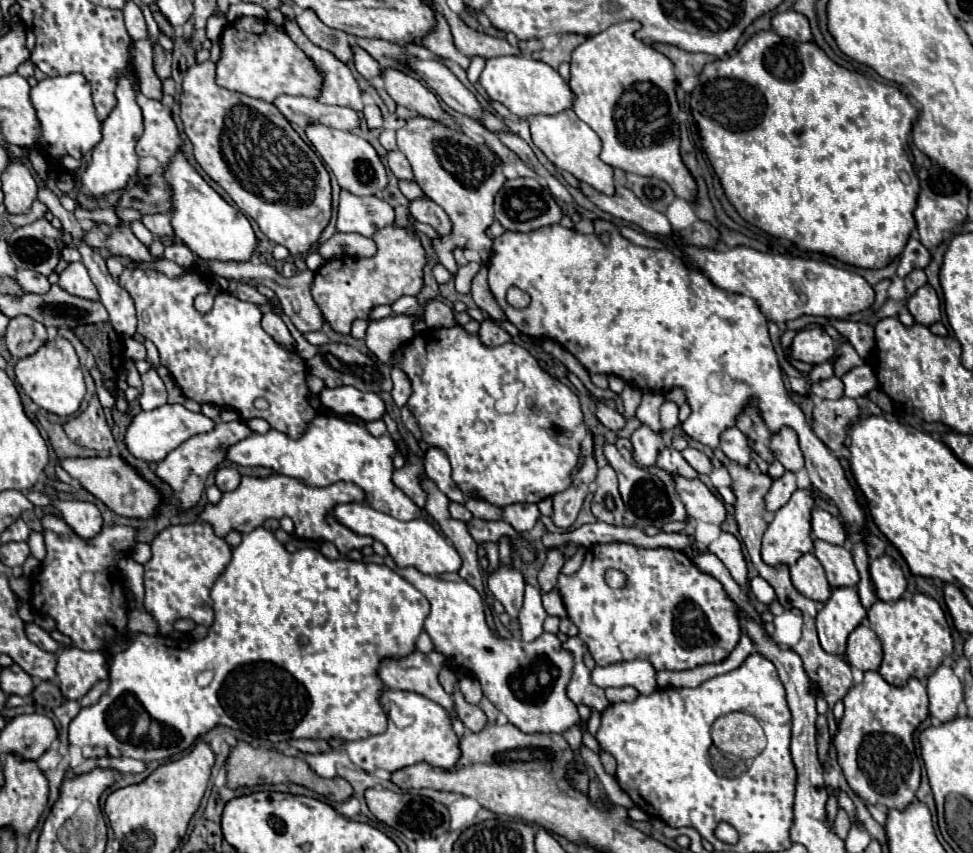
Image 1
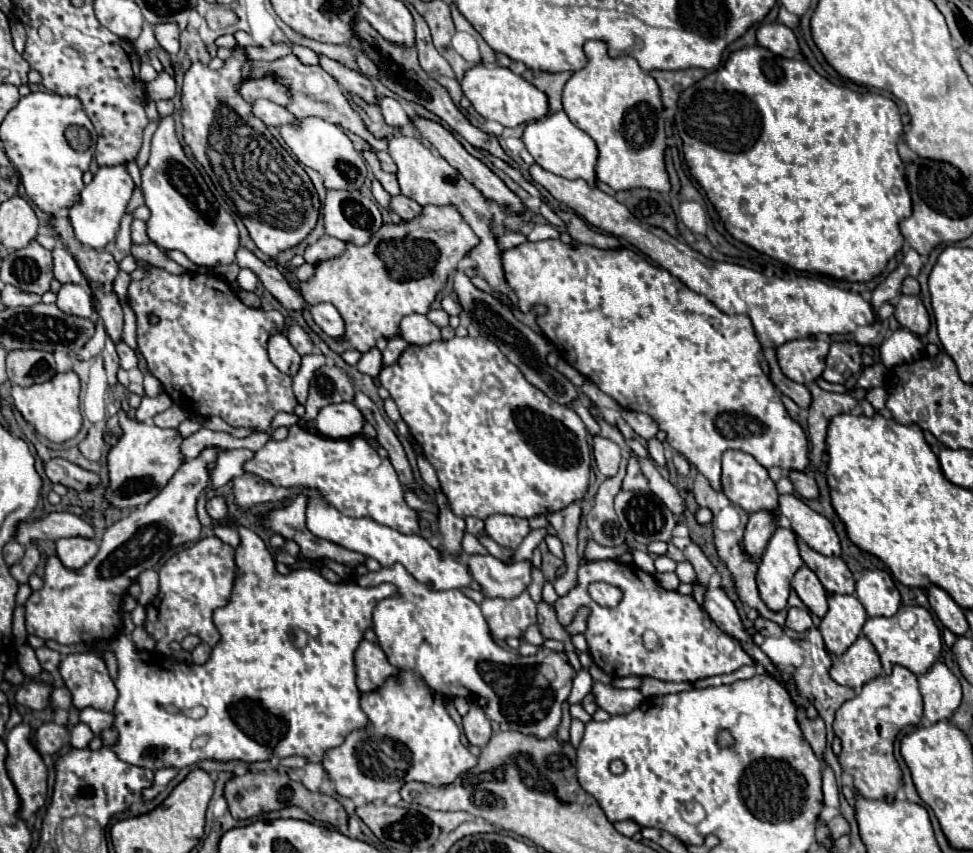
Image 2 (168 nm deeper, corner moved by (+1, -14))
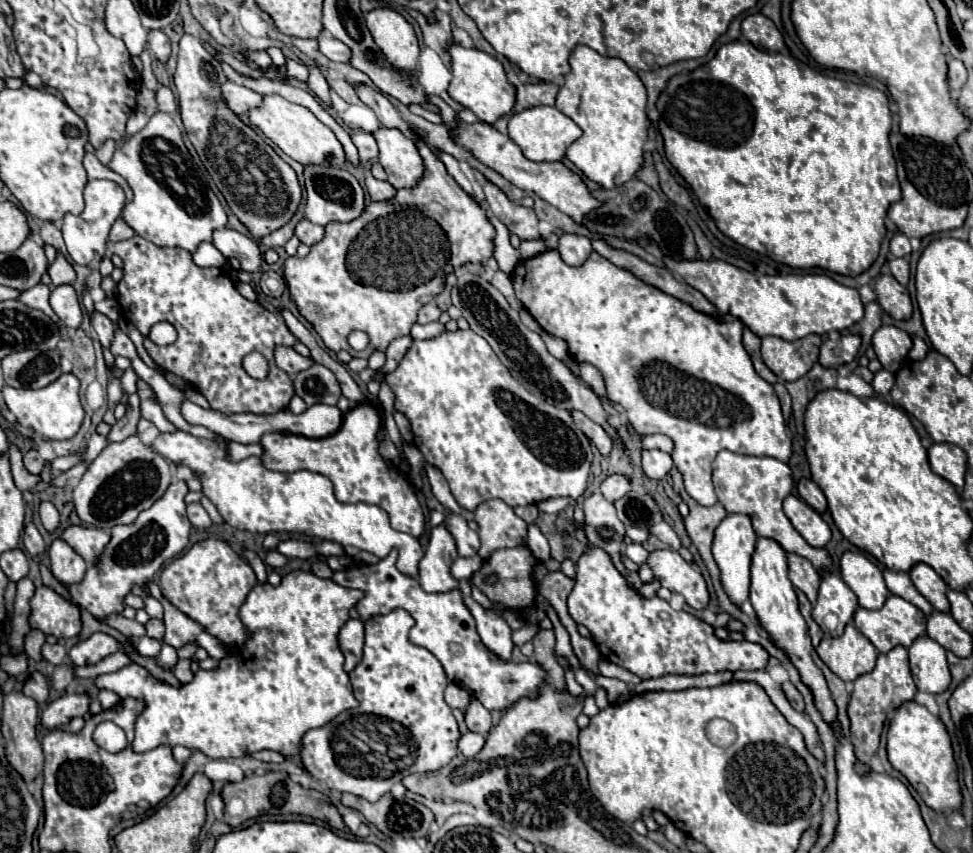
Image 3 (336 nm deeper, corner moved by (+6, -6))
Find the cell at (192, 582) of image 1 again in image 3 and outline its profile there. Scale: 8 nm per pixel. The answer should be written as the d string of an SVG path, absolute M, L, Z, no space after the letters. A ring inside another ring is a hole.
M205 539L195 543L183 557L169 563L159 579L163 595L183 613L199 621L213 637L227 647L243 647L249 639L247 627L241 623L237 611L243 605L247 593L257 585L253 569L225 543L217 539Z

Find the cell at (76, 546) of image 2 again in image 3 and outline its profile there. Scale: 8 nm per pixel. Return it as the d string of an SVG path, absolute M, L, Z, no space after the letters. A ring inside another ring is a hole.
M55 539L49 547L51 573L63 585L75 585L85 577L87 563L63 539Z

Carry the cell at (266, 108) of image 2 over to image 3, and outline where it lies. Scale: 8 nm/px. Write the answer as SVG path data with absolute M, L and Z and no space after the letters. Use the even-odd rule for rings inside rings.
M225 81L221 85L221 95L225 99L225 105L239 117L245 117L249 109L253 107L259 107L261 101L263 101L263 95L261 93L255 93L247 87L241 87L241 85L235 85L231 81Z

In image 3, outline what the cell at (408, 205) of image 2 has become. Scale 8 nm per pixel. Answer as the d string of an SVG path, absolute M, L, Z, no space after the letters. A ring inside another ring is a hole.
M371 173L365 175L365 189L367 189L367 193L369 193L369 197L373 201L387 201L387 199L391 199L395 195L393 185L389 185L387 181L375 179Z

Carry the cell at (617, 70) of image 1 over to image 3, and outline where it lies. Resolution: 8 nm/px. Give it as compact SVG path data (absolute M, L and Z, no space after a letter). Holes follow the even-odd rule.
M577 45L573 49L569 65L571 71L565 75L565 83L557 93L557 109L567 117L571 117L581 127L583 135L567 147L565 157L573 165L577 165L587 179L599 183L603 189L617 189L625 181L629 181L643 165L643 143L647 139L647 127L649 127L649 119L645 115L647 105L645 85L635 75L635 71L631 71L621 59L603 57L585 45Z

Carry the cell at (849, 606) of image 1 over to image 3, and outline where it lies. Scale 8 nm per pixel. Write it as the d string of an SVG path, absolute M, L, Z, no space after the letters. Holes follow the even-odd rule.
M825 573L821 577L819 585L819 597L813 607L813 613L830 613L824 620L819 619L819 615L813 615L817 623L824 624L824 631L839 637L845 629L845 625L851 621L853 613L857 611L857 595L849 589L849 585L835 573ZM835 613L835 614L833 614ZM839 622L839 623L838 623ZM833 632L833 633L832 633Z

